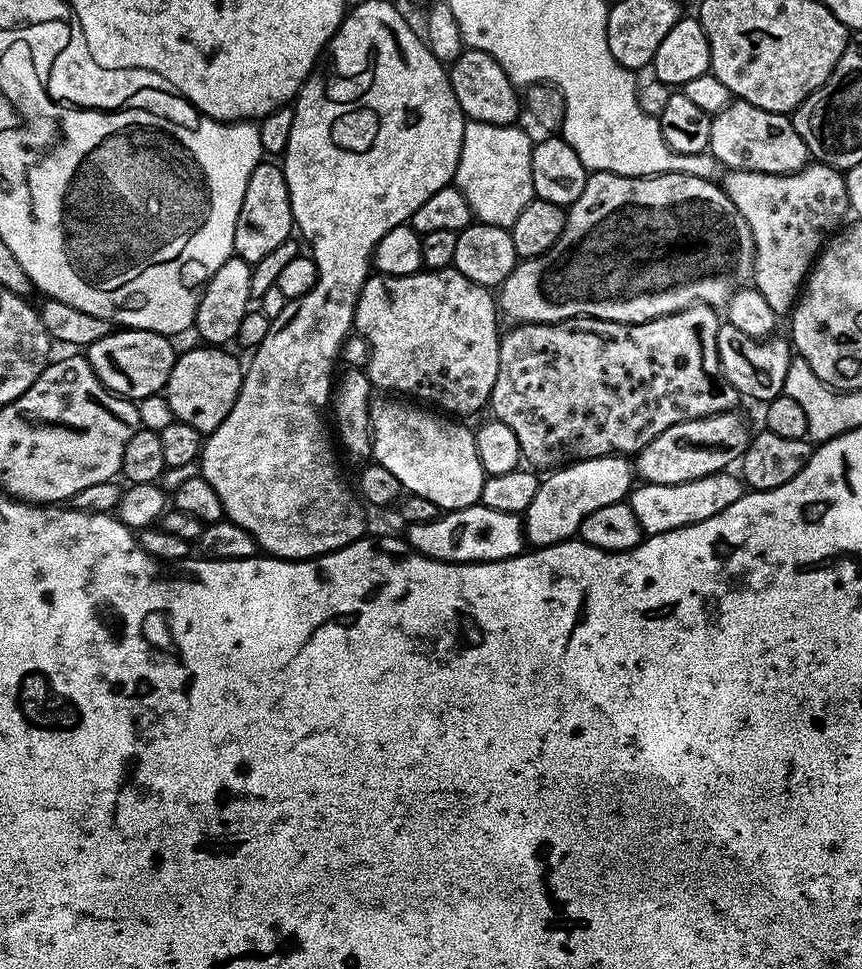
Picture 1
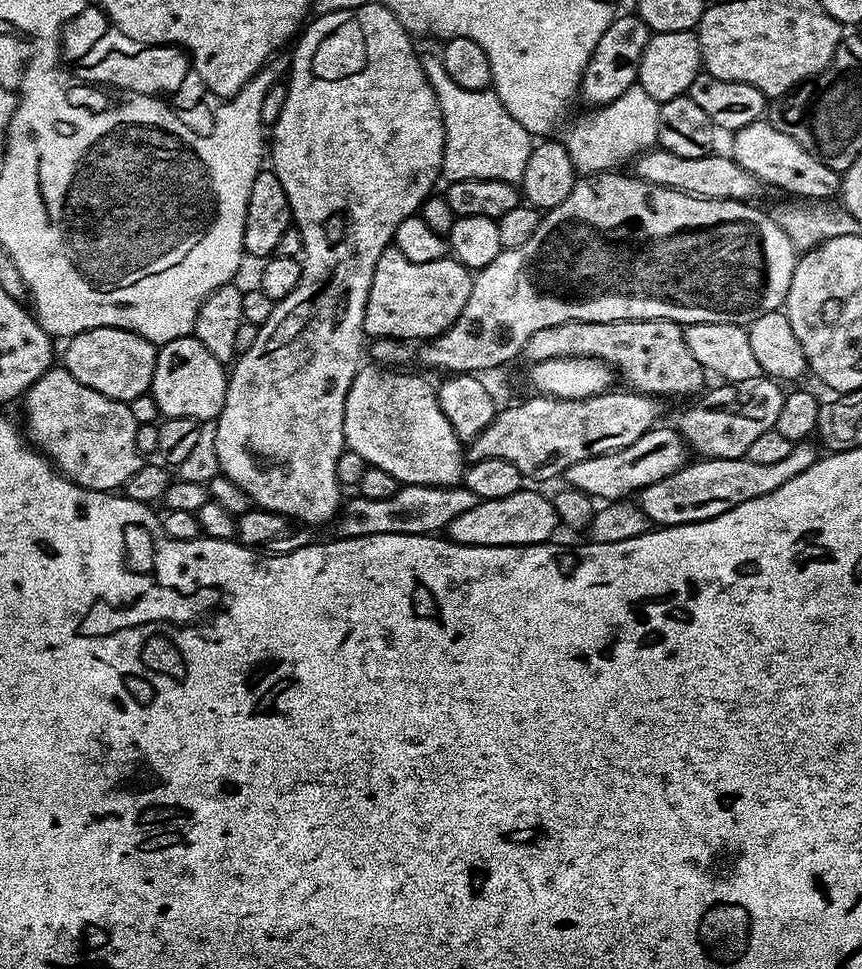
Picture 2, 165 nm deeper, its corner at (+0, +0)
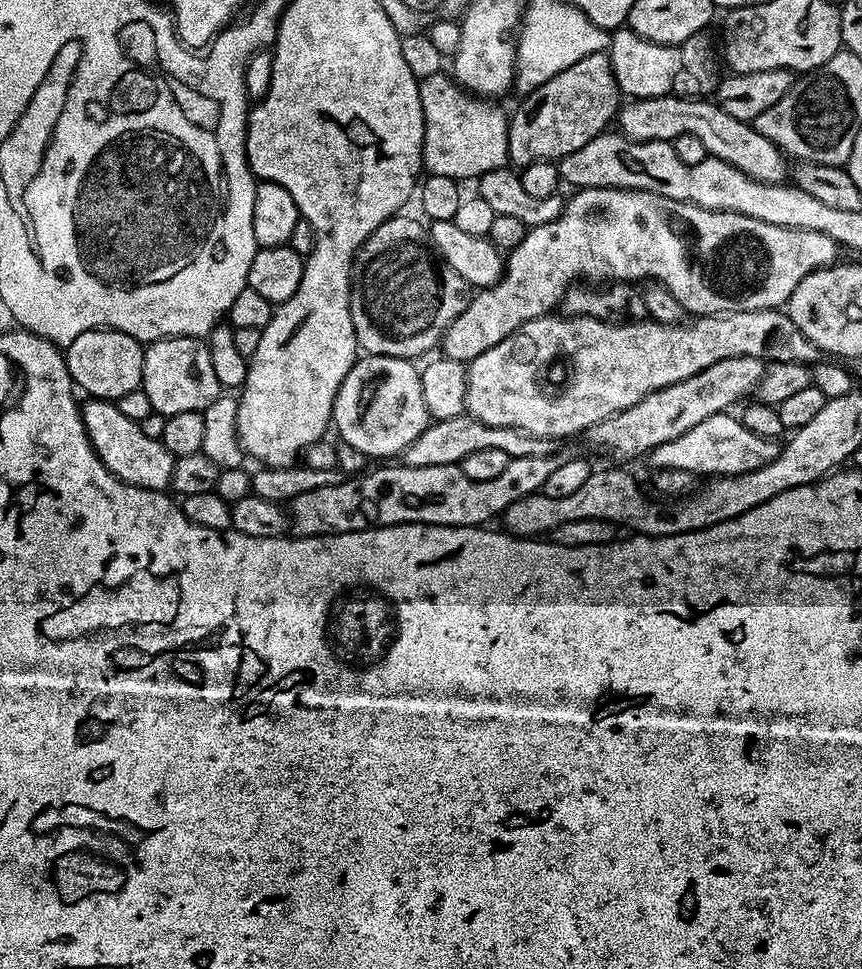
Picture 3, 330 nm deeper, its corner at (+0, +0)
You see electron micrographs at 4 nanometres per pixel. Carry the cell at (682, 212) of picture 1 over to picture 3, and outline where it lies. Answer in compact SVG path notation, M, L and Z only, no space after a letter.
M582 188L571 194L573 196L567 197L564 209L560 211L558 218L554 218L554 222L546 222L537 228L529 228L526 238L522 238L522 242L518 242L518 246L513 252L507 253L504 274L499 282L489 288L479 289L469 299L466 310L462 310L462 314L458 314L458 318L454 318L454 322L445 330L442 341L443 355L447 359L471 362L474 358L486 354L486 350L498 346L498 342L505 340L511 332L518 330L526 322L539 316L549 315L559 305L569 288L577 282L598 282L594 280L610 280L609 282L648 280L644 282L655 282L665 288L674 298L678 298L678 302L682 302L685 313L699 318L701 316L717 316L723 312L783 309L788 303L790 294L794 294L798 282L802 282L802 278L806 278L806 274L816 272L820 268L831 268L841 259L840 255L842 255L842 249L834 242L834 238L826 238L826 234L818 234L814 230L794 230L782 226L770 226L770 222L758 222L758 218L746 218L746 214L706 210L681 200L659 196L653 192L643 192L633 188Z

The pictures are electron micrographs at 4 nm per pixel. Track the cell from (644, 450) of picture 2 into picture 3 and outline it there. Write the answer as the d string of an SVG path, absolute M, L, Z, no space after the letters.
M719 412L706 418L706 422L698 422L698 426L690 426L686 434L678 434L678 438L670 438L670 442L654 446L647 453L646 460L653 464L653 469L691 472L696 478L737 476L774 462L781 447L780 440L758 438L758 434L746 430L746 426L742 426L742 422L735 415Z

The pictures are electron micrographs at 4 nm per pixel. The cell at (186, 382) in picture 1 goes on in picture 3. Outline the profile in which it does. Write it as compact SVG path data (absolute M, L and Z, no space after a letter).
M169 336L166 340L151 341L144 354L142 387L150 398L153 413L160 413L165 417L183 412L203 412L222 392L218 378L214 378L214 362L210 362L208 345L203 339L195 336Z

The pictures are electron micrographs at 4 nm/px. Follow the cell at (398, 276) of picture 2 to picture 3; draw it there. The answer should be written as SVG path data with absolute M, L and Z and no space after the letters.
M397 214L382 222L382 226L366 238L356 256L350 314L357 345L369 356L417 358L430 351L443 341L445 330L458 314L462 314L462 310L466 310L470 299L470 285L441 256L436 255L427 227L404 215Z

